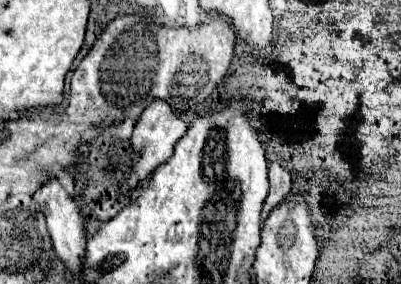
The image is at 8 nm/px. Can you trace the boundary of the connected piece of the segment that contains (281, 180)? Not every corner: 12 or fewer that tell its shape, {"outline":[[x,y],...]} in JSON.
{"outline":[[278,162],[270,164],[270,192],[262,220],[286,200],[292,188],[290,172]]}

